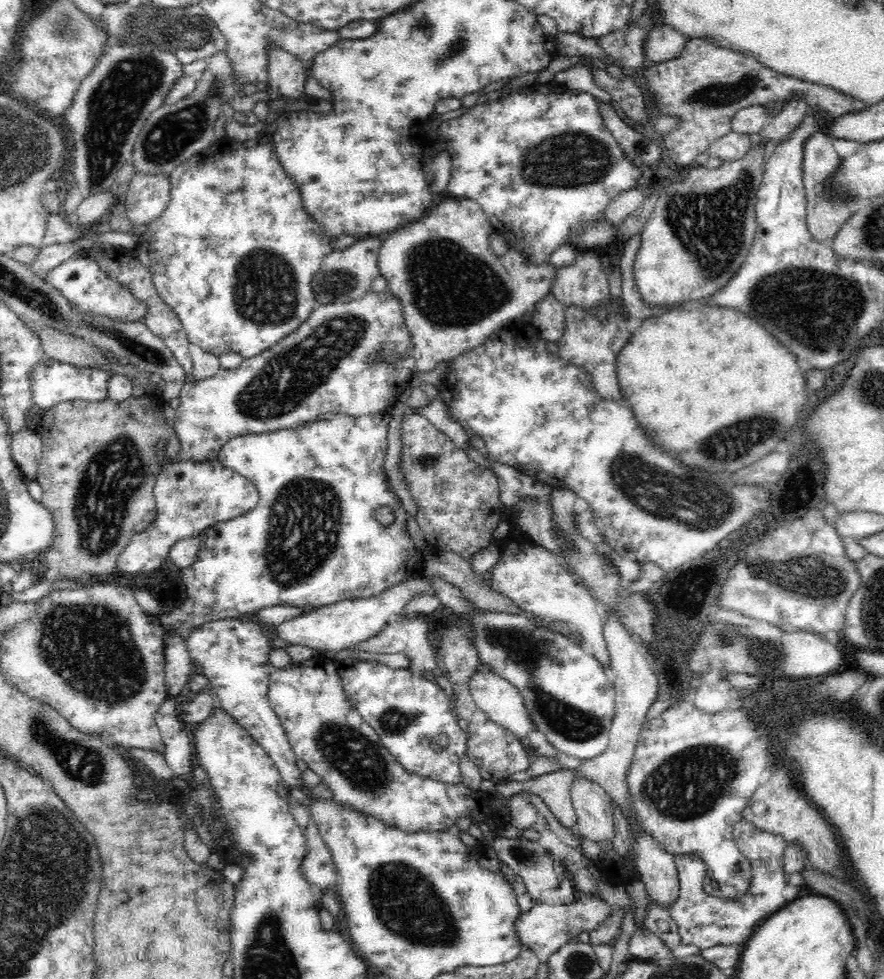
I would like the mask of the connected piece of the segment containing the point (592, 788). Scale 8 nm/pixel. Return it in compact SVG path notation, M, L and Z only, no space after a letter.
M582 776L572 782L569 796L571 811L576 813L576 822L570 829L592 842L613 842L614 811L605 788Z

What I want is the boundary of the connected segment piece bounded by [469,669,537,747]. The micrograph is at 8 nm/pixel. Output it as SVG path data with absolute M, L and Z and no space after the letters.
M487 669L476 672L469 686L473 700L486 716L529 747L526 735L537 728L518 689Z

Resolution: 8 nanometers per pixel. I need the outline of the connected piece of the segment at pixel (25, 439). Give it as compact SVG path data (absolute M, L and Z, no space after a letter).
M24 428L9 437L10 452L14 462L30 481L37 478L39 461L42 458L43 442L33 429Z

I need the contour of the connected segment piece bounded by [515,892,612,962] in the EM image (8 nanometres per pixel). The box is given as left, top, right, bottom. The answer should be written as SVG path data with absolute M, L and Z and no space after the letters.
M582 892L576 895L571 905L547 905L537 900L515 920L515 931L521 945L527 946L541 960L547 962L568 939L577 936L580 932L594 930L611 911L612 906L606 901L596 897L596 894Z

